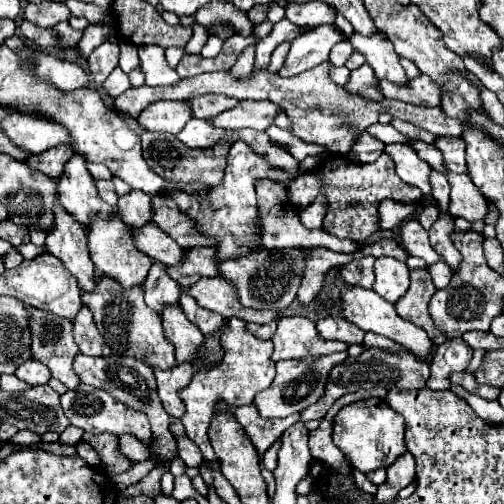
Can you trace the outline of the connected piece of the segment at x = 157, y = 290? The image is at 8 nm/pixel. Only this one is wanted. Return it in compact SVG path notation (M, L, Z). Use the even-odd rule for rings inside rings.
M154 262L148 278L144 282L144 292L146 292L146 304L160 312L164 304L178 304L180 298L180 286L174 278L168 278L166 266L160 262Z

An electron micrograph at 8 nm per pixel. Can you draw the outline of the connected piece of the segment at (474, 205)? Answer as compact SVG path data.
M446 174L452 192L450 192L450 212L452 216L462 216L468 222L482 220L488 210L488 200L480 194L478 186L468 178L468 174Z

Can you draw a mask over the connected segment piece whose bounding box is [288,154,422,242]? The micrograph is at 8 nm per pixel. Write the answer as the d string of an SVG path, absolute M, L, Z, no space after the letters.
M326 154L320 160L320 166L316 172L300 174L292 182L288 182L290 202L296 208L308 206L318 192L326 192L328 196L328 214L324 218L324 230L336 234L338 238L348 238L354 242L364 242L368 236L380 230L378 226L378 204L386 198L398 200L398 202L420 202L422 192L416 186L410 186L402 182L394 170L394 162L388 154L382 154L372 164L360 164L350 160L348 156L336 156Z

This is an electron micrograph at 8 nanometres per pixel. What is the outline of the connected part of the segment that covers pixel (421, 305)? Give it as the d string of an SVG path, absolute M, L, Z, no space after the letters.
M426 268L424 270L412 270L410 272L410 288L394 306L396 306L396 312L404 320L414 322L416 326L424 328L434 344L442 344L442 342L446 342L446 336L434 328L432 318L430 318L428 308L426 308L428 300L432 298L434 292L436 292L436 286L432 284L428 270Z

